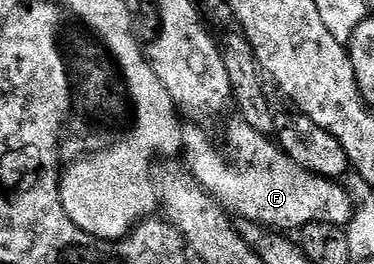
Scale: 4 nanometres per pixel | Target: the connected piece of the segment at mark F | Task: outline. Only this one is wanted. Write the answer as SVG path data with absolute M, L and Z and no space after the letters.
M235 121L226 131L226 155L230 159L225 159L202 131L205 130L198 125L181 128L185 166L231 216L247 223L261 223L278 233L294 233L309 223L331 223L345 228L354 218L355 200L341 182L305 171L283 153L273 138Z

